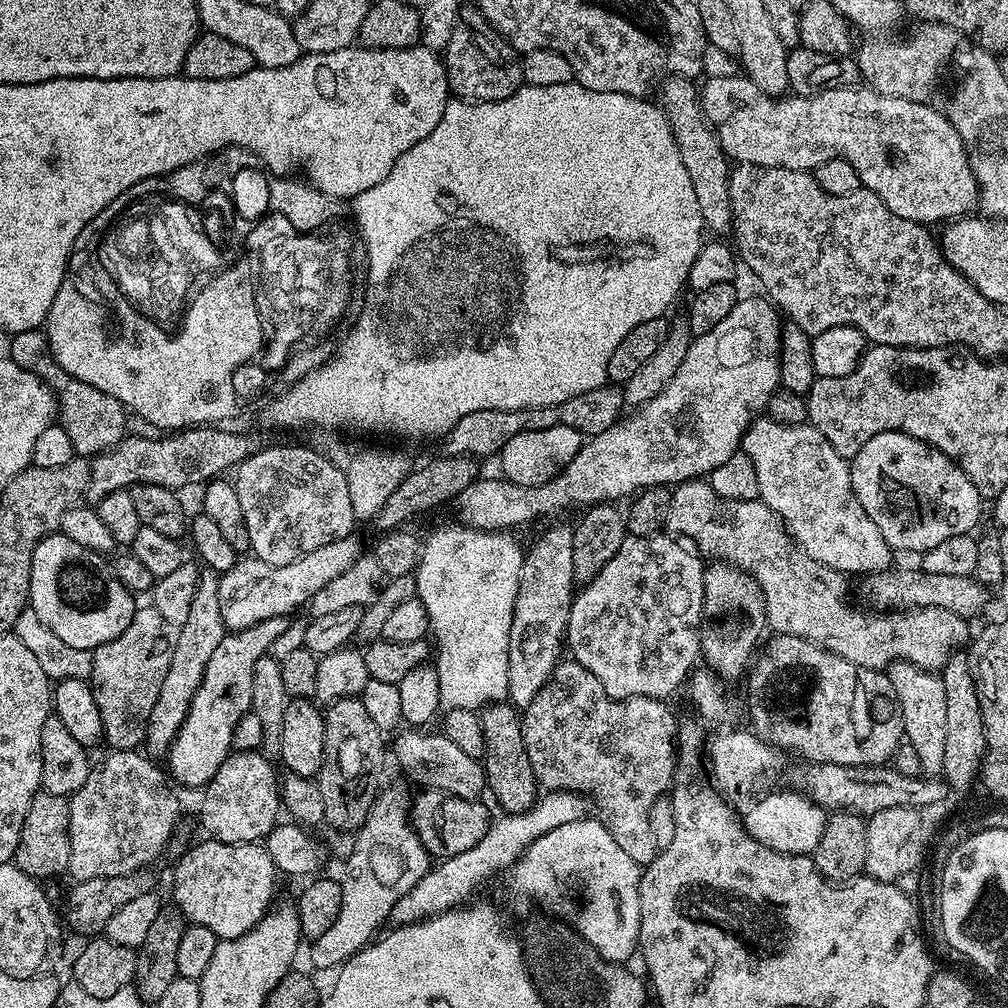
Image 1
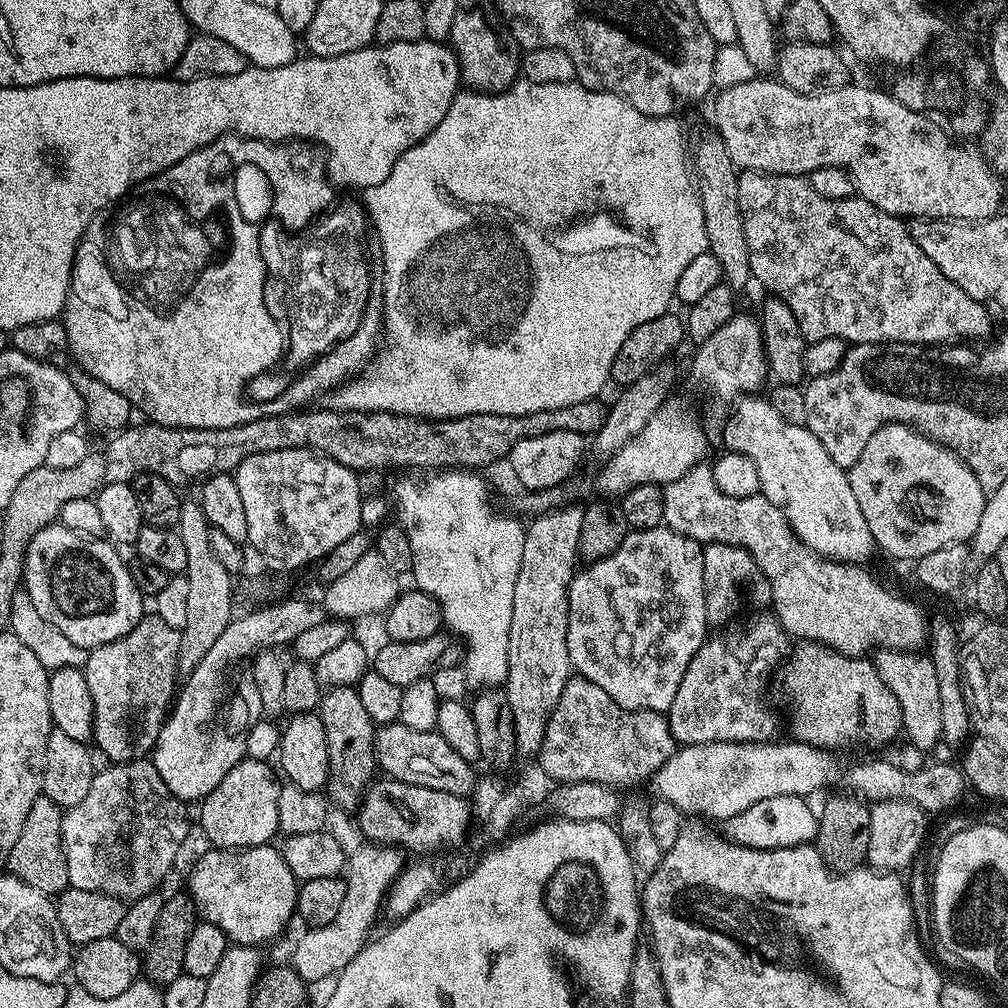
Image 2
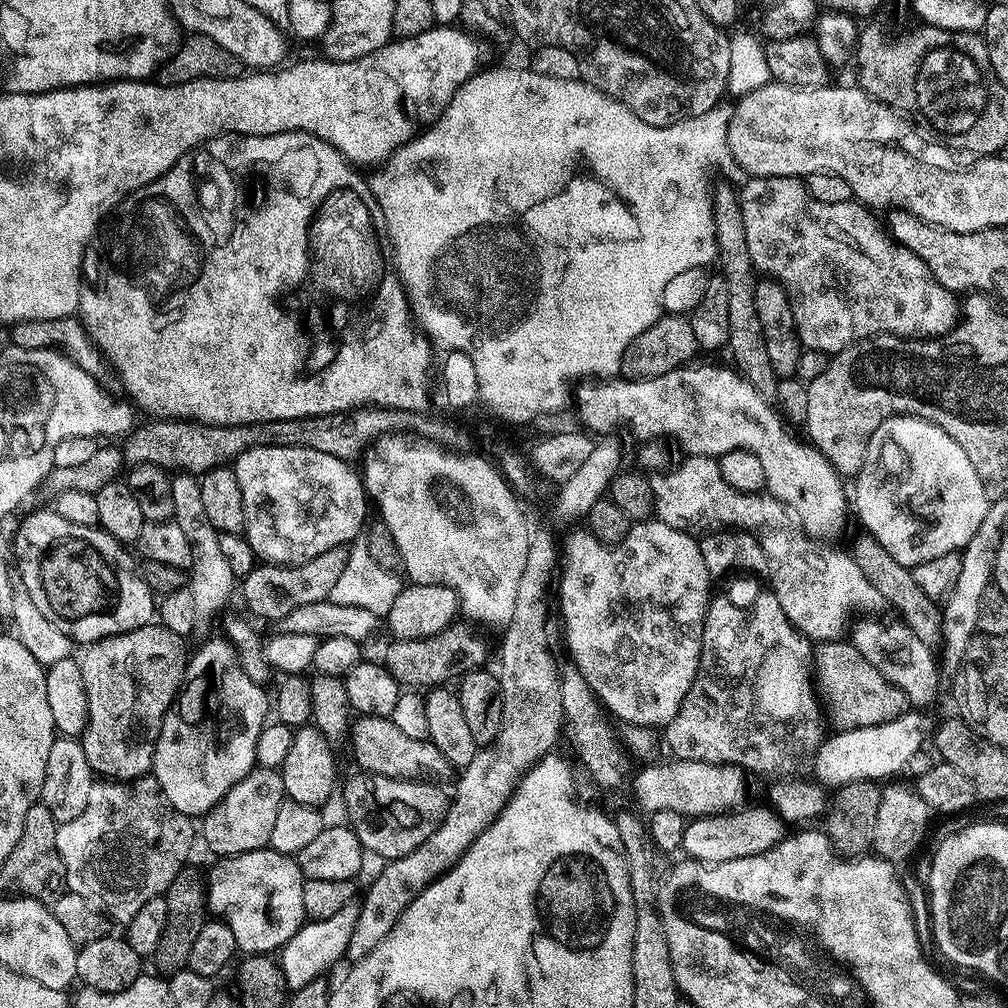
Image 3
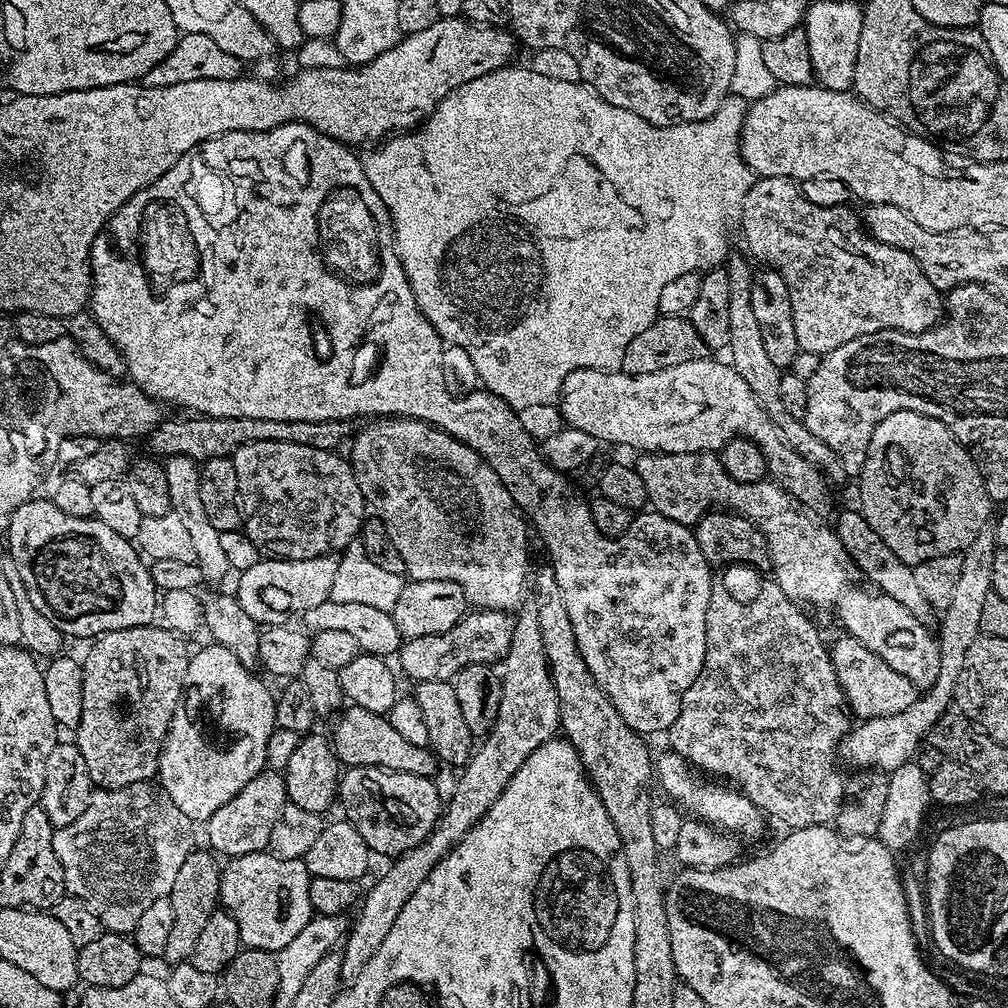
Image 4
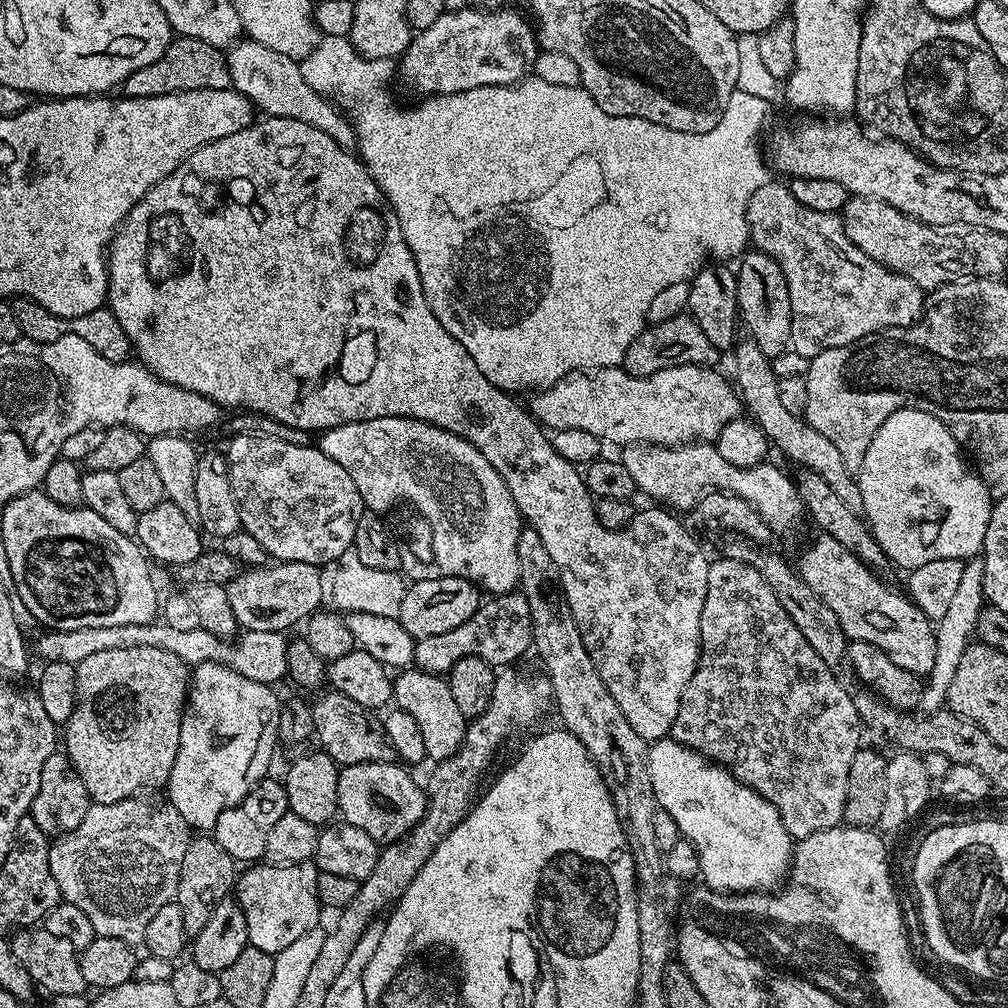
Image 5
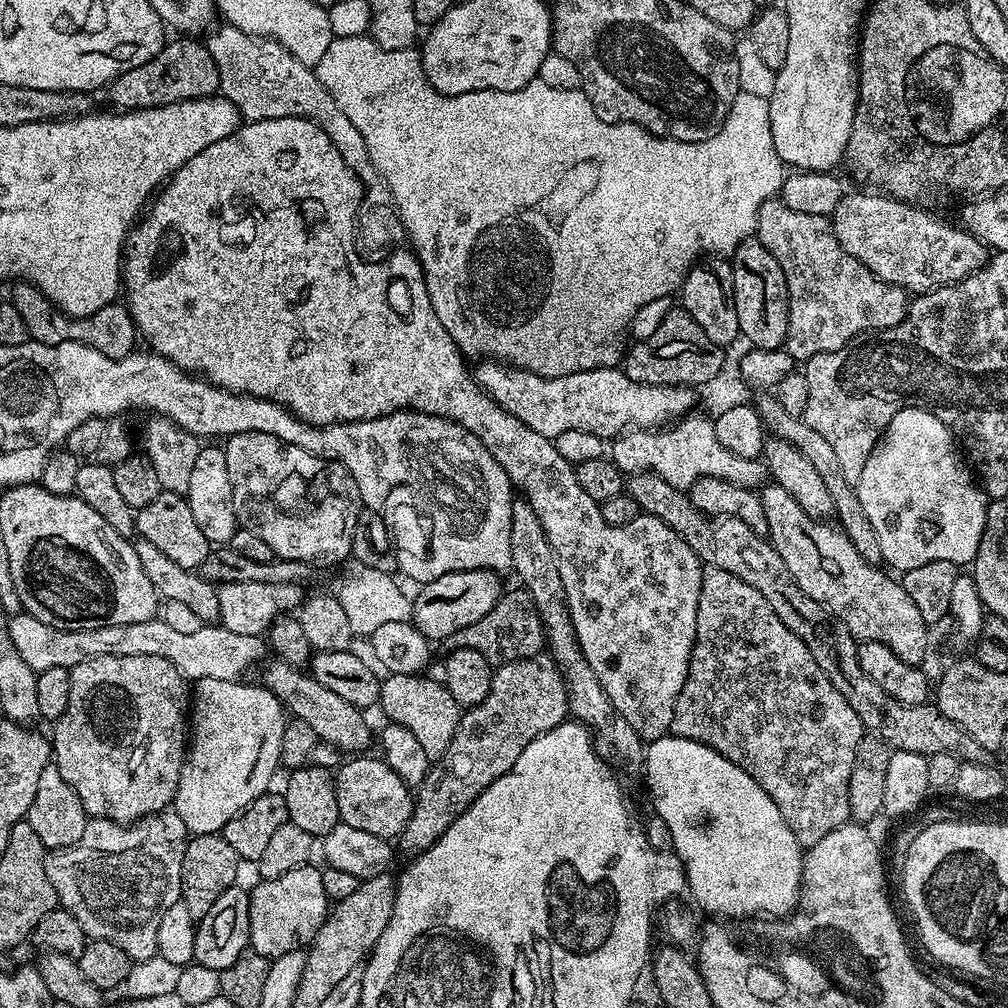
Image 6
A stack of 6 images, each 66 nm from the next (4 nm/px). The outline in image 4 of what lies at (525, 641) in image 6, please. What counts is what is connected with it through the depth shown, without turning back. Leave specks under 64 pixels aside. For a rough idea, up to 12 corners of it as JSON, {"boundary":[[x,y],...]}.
{"boundary":[[472,610],[443,634],[404,640],[399,671],[451,681],[510,648],[509,613]]}

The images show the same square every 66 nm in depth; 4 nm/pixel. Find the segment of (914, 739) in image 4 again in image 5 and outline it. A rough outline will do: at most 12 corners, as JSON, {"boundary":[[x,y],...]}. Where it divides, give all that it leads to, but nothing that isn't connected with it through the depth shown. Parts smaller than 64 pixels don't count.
{"boundary":[[983,559],[965,563],[950,610],[935,625],[934,670],[919,711],[941,711],[973,643]]}

